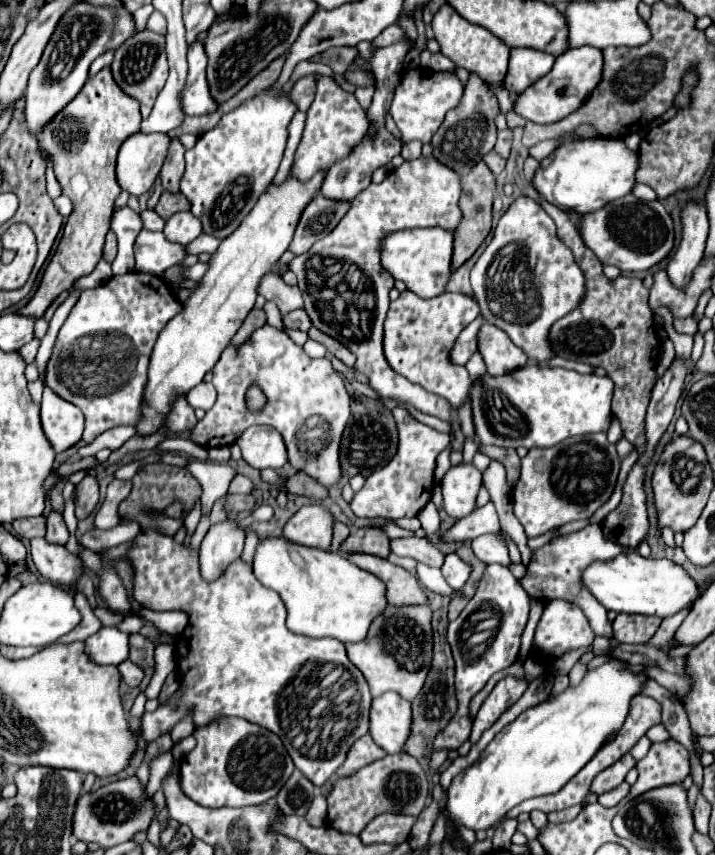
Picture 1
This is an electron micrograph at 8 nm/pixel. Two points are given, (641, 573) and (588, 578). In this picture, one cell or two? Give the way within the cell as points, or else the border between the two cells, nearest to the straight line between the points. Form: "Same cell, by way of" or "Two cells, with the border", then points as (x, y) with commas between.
Same cell, by way of (611, 581)

